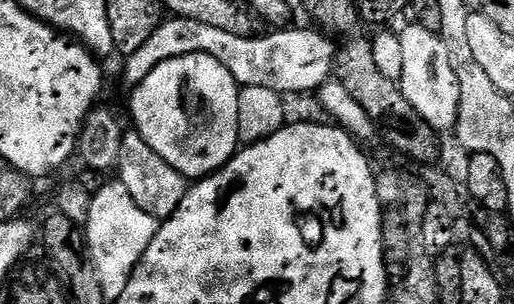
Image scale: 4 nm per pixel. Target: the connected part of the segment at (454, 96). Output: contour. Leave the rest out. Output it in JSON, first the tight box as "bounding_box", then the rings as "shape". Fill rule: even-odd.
{"bounding_box":[397,22,460,132],"shape":[[[414,22],[408,26],[399,34],[402,72],[397,84],[410,106],[418,112],[427,126],[433,127],[437,132],[452,131],[459,115],[460,85],[457,84],[456,73],[449,63],[443,39],[436,31]]]}

